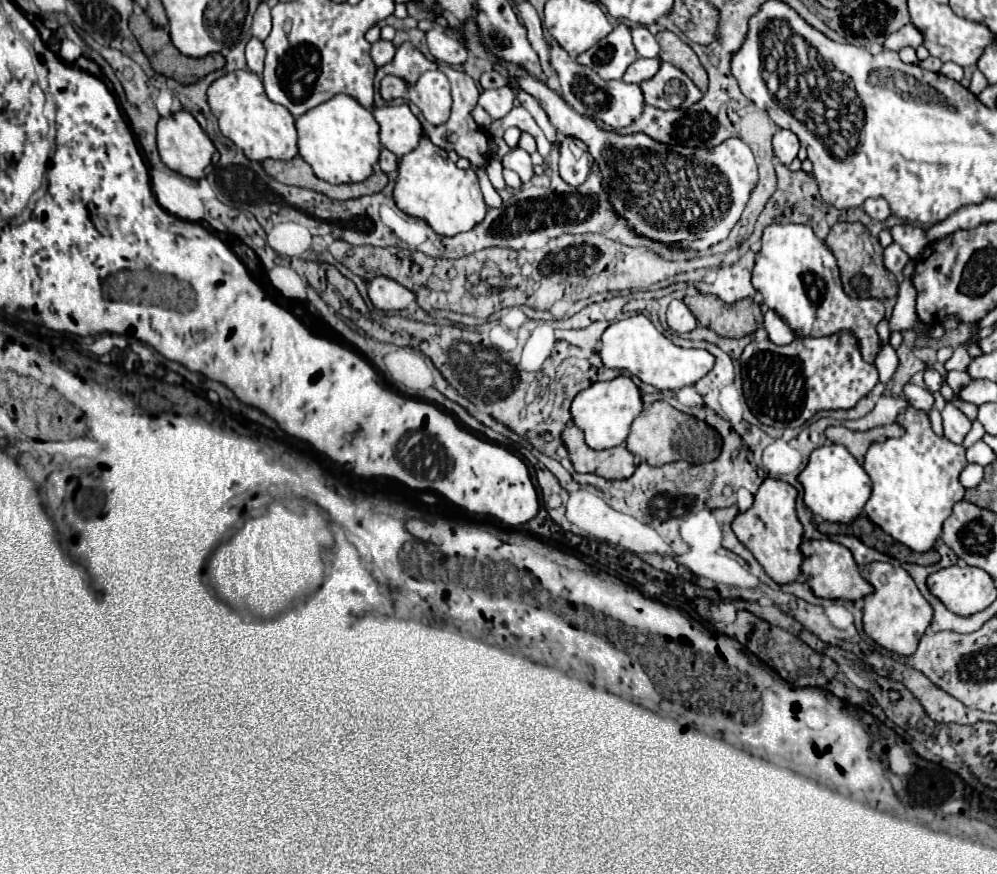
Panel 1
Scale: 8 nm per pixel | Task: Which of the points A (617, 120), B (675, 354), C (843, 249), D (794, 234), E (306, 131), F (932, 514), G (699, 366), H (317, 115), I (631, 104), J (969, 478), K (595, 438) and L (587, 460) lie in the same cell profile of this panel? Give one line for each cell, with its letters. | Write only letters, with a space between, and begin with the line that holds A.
A I
B G
C
D
E H
F
J
K
L

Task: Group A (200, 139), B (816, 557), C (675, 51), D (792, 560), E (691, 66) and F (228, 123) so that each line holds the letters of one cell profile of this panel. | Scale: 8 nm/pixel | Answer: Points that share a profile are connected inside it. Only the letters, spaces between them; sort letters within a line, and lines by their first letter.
A
B
C E
D
F

